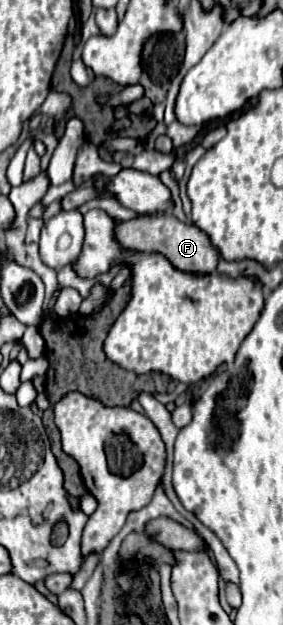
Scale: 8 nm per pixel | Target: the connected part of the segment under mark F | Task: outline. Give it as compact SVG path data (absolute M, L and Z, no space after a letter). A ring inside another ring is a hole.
M151 214L127 222L117 222L115 234L121 246L135 252L163 254L181 272L189 272L197 276L207 276L217 272L219 260L217 260L217 250L211 246L211 240L199 228L177 220L173 214Z

